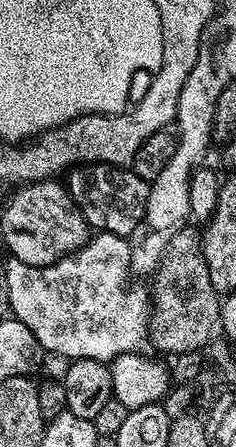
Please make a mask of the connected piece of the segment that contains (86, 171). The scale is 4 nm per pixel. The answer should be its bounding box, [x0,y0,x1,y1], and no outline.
[67,164,149,239]

